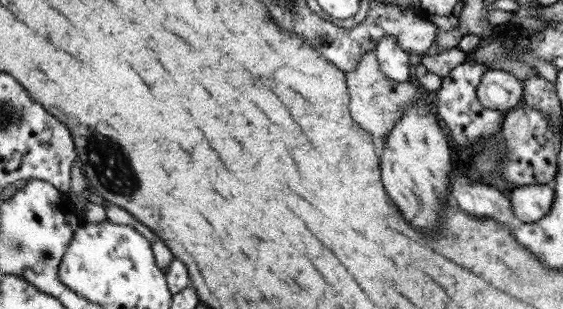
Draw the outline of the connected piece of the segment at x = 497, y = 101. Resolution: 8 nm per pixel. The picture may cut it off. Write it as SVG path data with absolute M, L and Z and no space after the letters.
M487 70L476 91L481 105L506 113L523 104L522 81L503 70Z

